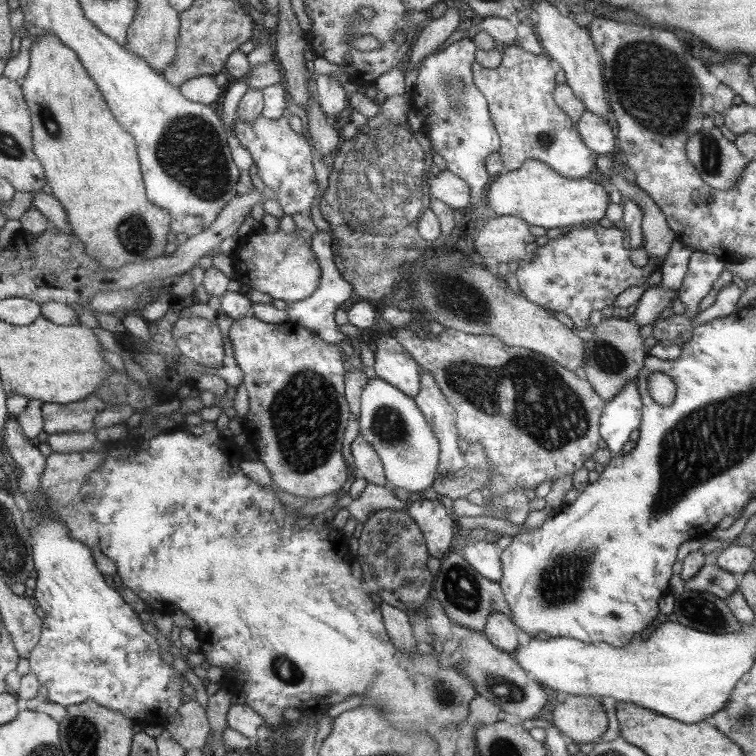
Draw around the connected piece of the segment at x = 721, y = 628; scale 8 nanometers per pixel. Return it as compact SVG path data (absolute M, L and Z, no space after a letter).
M683 588L681 593L674 595L672 613L679 624L709 634L737 632L740 627L725 600L701 591Z

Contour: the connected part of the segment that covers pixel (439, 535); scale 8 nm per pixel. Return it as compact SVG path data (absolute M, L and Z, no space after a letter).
M423 500L413 502L405 511L419 527L429 556L443 560L453 536L453 522L447 510L439 501Z

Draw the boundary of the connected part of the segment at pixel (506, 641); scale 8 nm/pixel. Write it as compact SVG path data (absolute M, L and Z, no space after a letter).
M491 611L486 618L484 637L503 652L512 654L514 648L519 645L515 626L507 615L497 611Z

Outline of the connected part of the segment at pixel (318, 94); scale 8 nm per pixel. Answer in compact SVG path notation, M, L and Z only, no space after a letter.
M314 75L315 98L320 109L332 120L346 105L347 95L330 75Z

